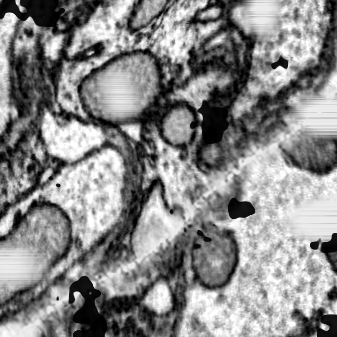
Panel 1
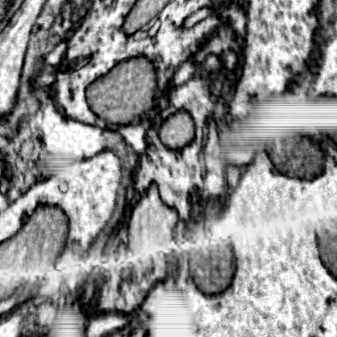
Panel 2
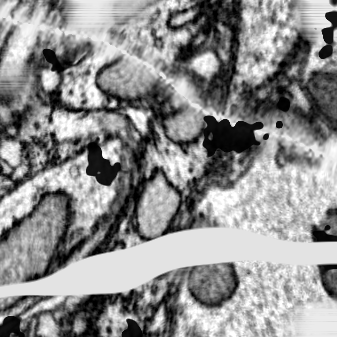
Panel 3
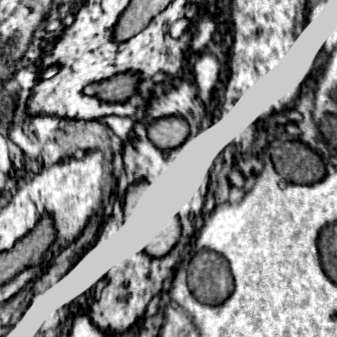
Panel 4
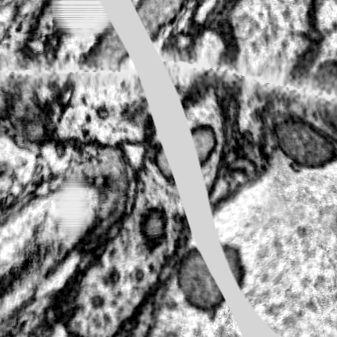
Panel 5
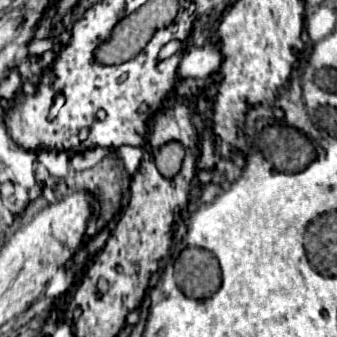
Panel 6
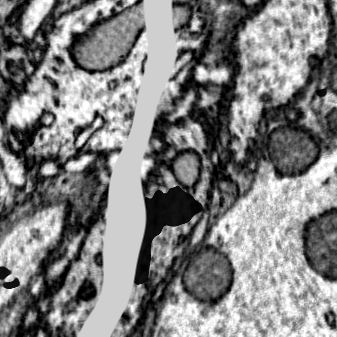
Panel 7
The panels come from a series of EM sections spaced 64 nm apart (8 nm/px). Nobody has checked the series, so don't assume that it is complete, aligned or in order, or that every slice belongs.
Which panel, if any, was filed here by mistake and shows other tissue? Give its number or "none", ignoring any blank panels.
none

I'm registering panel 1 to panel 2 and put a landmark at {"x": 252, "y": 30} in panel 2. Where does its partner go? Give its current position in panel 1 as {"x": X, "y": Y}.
{"x": 254, "y": 38}

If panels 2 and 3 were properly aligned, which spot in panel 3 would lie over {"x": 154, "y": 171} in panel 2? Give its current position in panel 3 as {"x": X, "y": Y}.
{"x": 161, "y": 154}

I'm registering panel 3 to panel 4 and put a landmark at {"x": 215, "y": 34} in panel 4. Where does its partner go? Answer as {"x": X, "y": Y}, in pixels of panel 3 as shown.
{"x": 213, "y": 37}

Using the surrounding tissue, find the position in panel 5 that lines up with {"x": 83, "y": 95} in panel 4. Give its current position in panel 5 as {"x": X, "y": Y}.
{"x": 100, "y": 113}

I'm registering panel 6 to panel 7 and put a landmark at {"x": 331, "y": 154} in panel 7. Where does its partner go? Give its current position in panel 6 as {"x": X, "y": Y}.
{"x": 326, "y": 153}

